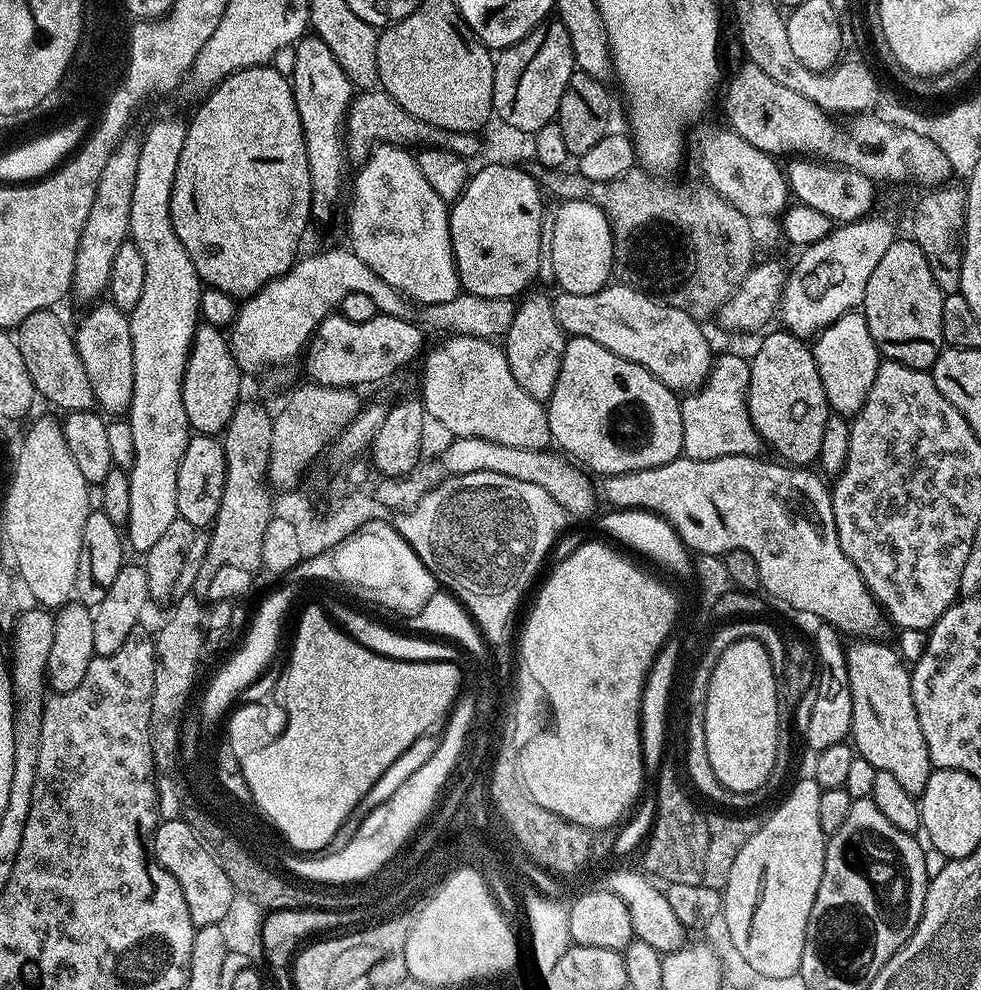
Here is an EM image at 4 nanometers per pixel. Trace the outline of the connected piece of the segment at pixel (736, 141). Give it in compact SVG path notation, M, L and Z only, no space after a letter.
M704 124L692 132L692 156L700 163L703 183L713 188L734 208L758 222L763 216L779 217L790 203L788 178L775 159L758 150L727 126L711 128Z

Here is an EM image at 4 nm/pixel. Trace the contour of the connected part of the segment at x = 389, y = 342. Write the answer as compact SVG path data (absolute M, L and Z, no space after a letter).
M333 314L328 316L312 333L303 353L304 368L308 371L309 381L325 384L328 388L357 386L356 384L376 384L387 378L391 372L399 370L403 364L408 364L416 355L421 355L420 347L424 344L425 333L419 323L402 316L386 316L377 314L370 322L350 322L344 316Z

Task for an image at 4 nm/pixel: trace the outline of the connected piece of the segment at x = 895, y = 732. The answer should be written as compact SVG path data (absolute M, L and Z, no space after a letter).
M856 638L853 639L852 645L847 645L844 654L844 669L848 671L848 685L850 686L850 694L852 695L852 734L850 737L851 743L854 745L858 756L870 762L870 766L876 768L877 772L889 772L894 774L894 778L898 778L898 782L908 791L911 796L919 797L922 790L926 790L926 782L932 773L932 759L930 758L930 750L926 746L926 738L922 738L922 726L918 726L918 714L914 710L914 698L912 697L912 673L909 665L906 663L903 656L895 647L892 648L888 644L879 644L879 639L876 638Z

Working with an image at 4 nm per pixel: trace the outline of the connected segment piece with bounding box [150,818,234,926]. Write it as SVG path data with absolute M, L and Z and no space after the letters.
M184 818L178 820L161 819L155 832L150 836L150 852L156 863L160 864L178 882L186 898L193 925L214 924L225 919L234 889L222 867L218 866L210 854L194 838L193 831Z

